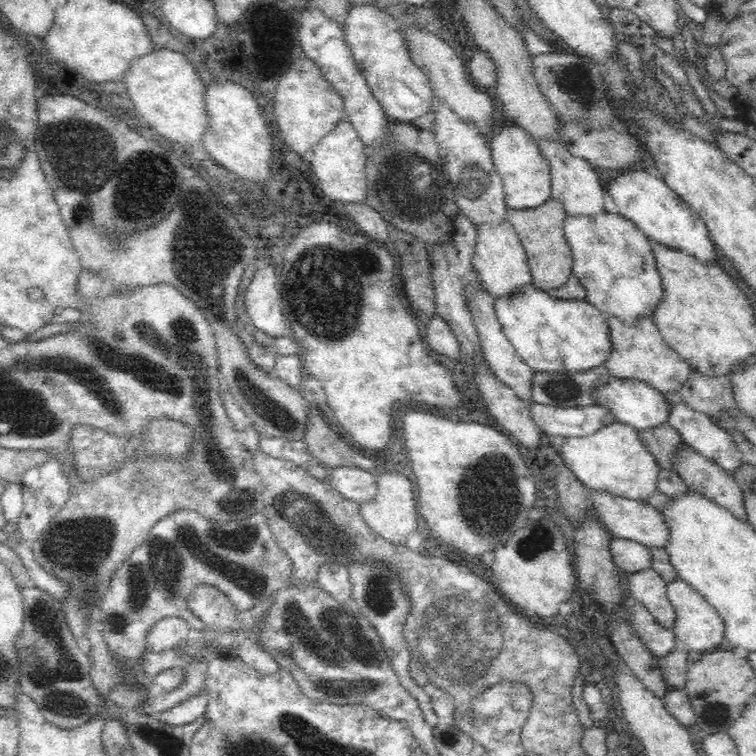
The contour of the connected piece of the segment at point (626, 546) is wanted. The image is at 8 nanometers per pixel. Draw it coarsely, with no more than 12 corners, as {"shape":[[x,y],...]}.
{"shape":[[612,538],[610,560],[628,574],[650,568],[644,544]]}

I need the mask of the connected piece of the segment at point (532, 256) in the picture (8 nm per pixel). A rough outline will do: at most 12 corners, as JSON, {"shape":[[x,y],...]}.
{"shape":[[552,198],[506,210],[544,292],[572,276],[572,254]]}

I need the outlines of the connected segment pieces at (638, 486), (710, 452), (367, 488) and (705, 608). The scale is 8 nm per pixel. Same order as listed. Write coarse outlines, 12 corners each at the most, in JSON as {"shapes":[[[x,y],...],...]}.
{"shapes":[[[612,420],[562,438],[556,454],[586,488],[646,500],[660,462]],[[660,390],[684,442],[734,472],[744,452],[680,390]],[[328,466],[324,478],[350,500],[370,500],[374,476],[356,466]],[[670,580],[672,632],[694,652],[726,646],[724,620],[688,582]]]}

